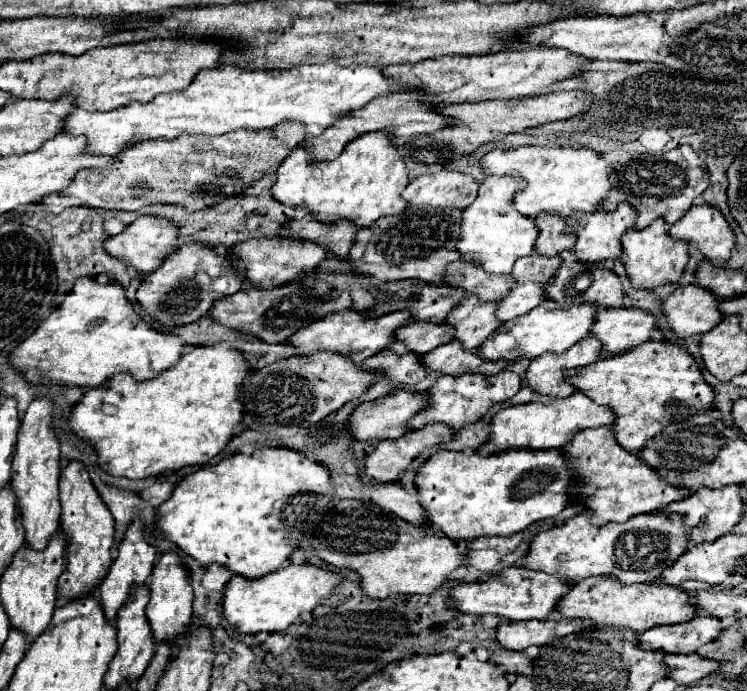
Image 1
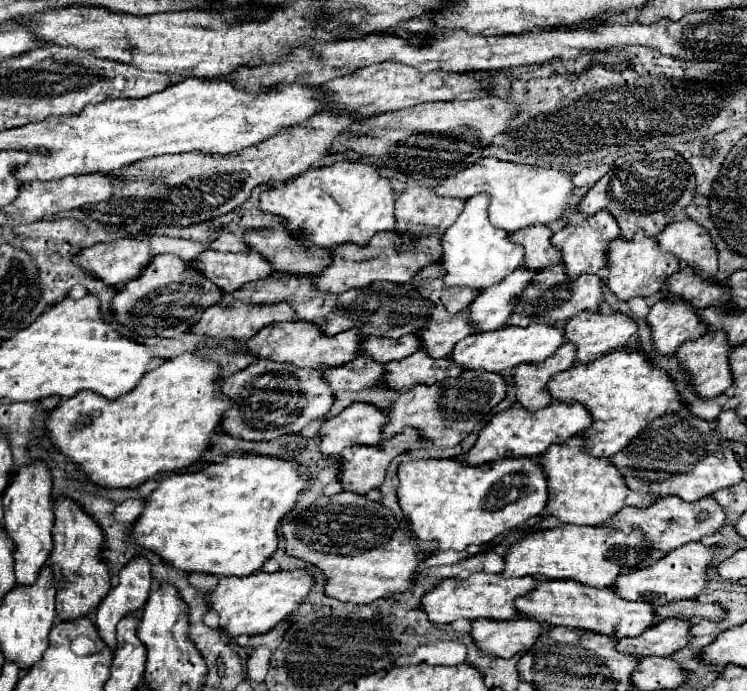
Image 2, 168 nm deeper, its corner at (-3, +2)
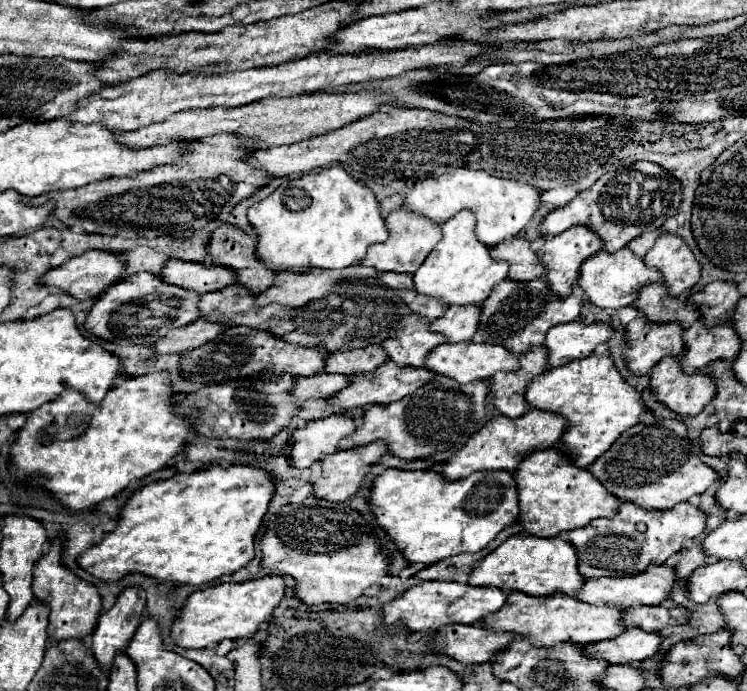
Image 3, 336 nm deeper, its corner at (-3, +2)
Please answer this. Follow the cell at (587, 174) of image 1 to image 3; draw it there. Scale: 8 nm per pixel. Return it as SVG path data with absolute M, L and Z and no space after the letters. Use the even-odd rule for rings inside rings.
M456 168L448 174L436 178L424 178L414 184L414 188L406 194L402 206L418 216L426 216L434 224L444 224L460 210L470 210L476 216L476 238L494 248L496 244L514 238L534 216L540 206L540 192L528 184L502 180L490 176L484 170L470 170L470 168Z

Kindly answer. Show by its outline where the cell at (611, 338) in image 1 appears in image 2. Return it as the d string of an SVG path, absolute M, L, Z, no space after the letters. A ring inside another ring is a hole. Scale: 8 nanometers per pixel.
M580 312L580 316L568 320L566 332L568 340L578 346L578 360L590 362L612 350L626 348L630 336L636 336L638 324L622 312Z

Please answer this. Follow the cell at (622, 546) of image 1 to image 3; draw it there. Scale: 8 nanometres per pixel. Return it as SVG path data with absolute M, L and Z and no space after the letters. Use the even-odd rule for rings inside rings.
M510 536L486 558L482 558L468 576L470 586L494 586L504 588L504 592L528 592L530 596L552 596L558 592L574 596L582 582L584 578L576 568L576 550L558 536Z

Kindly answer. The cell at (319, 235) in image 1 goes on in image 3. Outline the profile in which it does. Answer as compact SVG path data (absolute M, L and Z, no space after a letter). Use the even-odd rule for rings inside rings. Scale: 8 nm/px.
M220 226L216 228L210 238L208 238L208 244L206 244L206 258L204 258L204 264L208 266L224 266L224 268L230 268L234 270L236 274L236 284L244 286L246 290L250 290L252 294L260 294L264 292L264 288L268 288L268 284L272 284L276 272L270 272L268 268L264 268L264 264L260 264L256 260L256 236L248 236L246 232L242 232L240 228L234 228L234 226Z

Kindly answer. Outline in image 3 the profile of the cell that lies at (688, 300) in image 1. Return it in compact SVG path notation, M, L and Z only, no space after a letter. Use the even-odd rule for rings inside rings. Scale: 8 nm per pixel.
M640 316L626 326L626 346L624 362L636 376L648 374L664 356L678 356L684 352L682 328L680 324L656 324L656 328L646 328L640 324Z

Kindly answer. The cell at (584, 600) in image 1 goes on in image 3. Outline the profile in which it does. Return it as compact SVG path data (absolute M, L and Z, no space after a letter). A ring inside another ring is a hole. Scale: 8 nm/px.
M510 592L504 608L500 608L500 612L494 612L492 616L484 616L480 624L492 632L512 632L514 636L528 638L538 648L550 648L560 642L572 642L584 646L584 644L608 640L624 632L624 626L620 624L620 614L622 610L616 610L612 606L584 604L566 594L536 598L522 592Z

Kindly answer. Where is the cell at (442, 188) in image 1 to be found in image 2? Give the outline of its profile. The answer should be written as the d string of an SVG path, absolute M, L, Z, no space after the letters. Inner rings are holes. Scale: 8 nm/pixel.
M432 186L406 188L396 200L396 232L410 232L414 236L426 236L428 232L446 232L460 212L466 200L438 196Z

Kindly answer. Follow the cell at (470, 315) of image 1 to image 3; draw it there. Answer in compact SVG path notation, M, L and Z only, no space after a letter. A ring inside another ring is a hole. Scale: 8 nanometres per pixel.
M410 314L396 324L392 336L380 346L388 354L388 360L396 362L398 366L420 368L424 364L424 356L442 342L444 336L428 332L428 322L420 320L420 316Z

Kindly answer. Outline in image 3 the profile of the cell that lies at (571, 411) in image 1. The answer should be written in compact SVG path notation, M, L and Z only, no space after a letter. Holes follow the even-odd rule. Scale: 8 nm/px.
M534 408L516 420L508 420L506 416L494 416L484 428L480 428L474 436L470 436L470 440L462 446L462 450L458 450L444 464L440 474L446 480L460 480L460 478L468 478L472 472L480 472L480 470L514 472L526 454L552 448L560 440L562 430L564 430L564 420L560 420L560 416L552 416L550 412L540 412Z

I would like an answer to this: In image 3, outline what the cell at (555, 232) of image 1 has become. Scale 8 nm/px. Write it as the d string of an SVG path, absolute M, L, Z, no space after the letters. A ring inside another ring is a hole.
M512 238L498 244L498 248L492 250L492 258L508 262L508 280L528 282L544 274L544 268L540 268L540 260L536 260L536 254L530 250L530 242L524 238Z

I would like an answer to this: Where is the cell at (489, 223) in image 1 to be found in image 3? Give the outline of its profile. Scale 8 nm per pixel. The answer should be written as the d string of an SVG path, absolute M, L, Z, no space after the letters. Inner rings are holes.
M458 212L448 222L442 224L442 240L426 256L424 264L412 276L414 290L436 298L448 306L468 306L480 304L490 296L490 290L502 282L508 274L508 264L496 262L490 256L490 250L484 248L474 236L474 216L472 212Z

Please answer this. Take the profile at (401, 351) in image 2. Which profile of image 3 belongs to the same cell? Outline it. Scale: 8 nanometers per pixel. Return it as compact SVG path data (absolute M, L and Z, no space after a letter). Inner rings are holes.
M374 344L372 348L360 348L360 350L336 350L326 356L324 372L352 376L358 372L372 372L382 362L386 362L384 352L380 352L380 346Z

